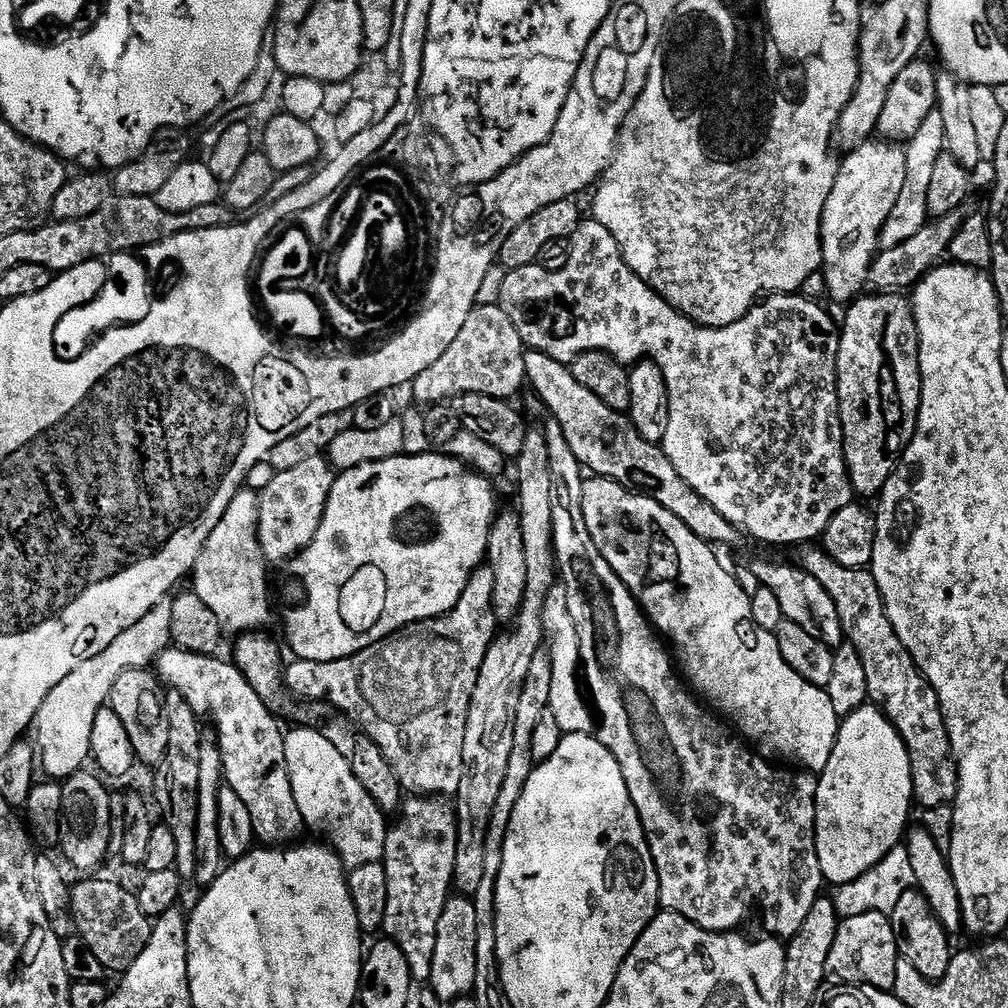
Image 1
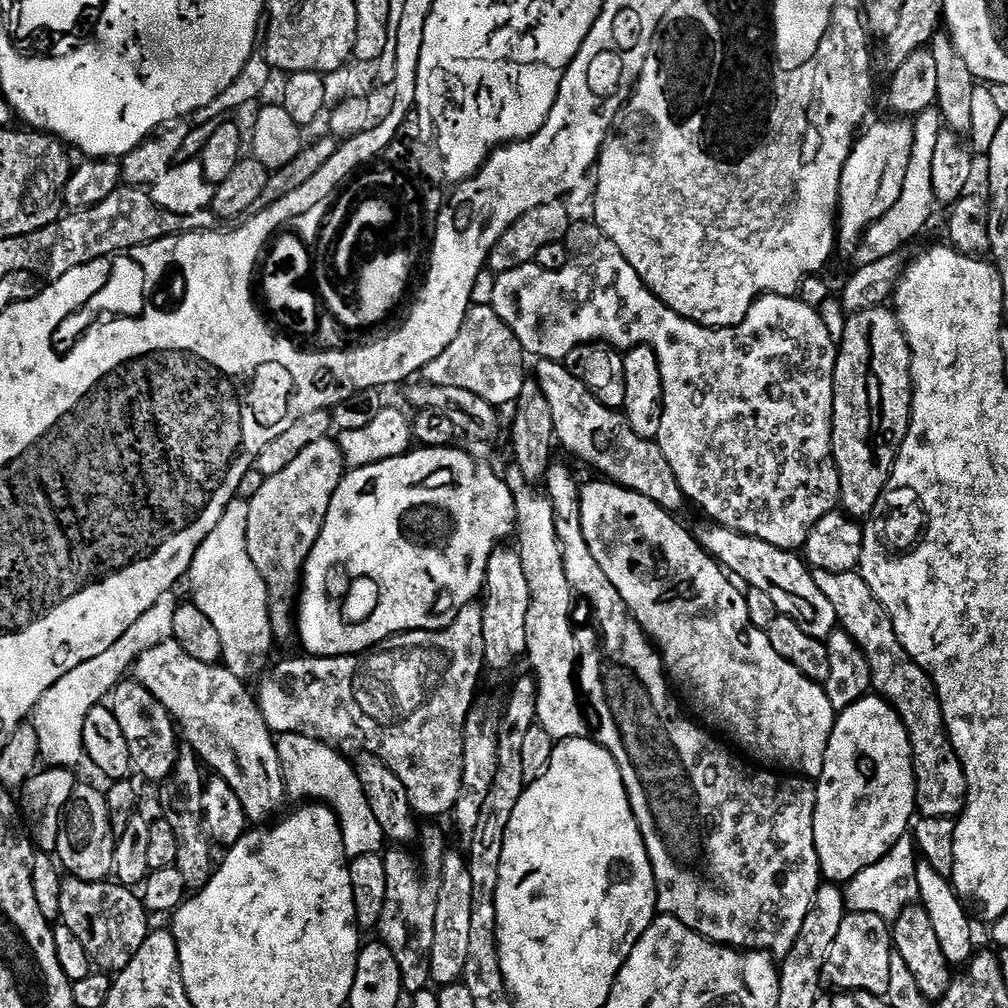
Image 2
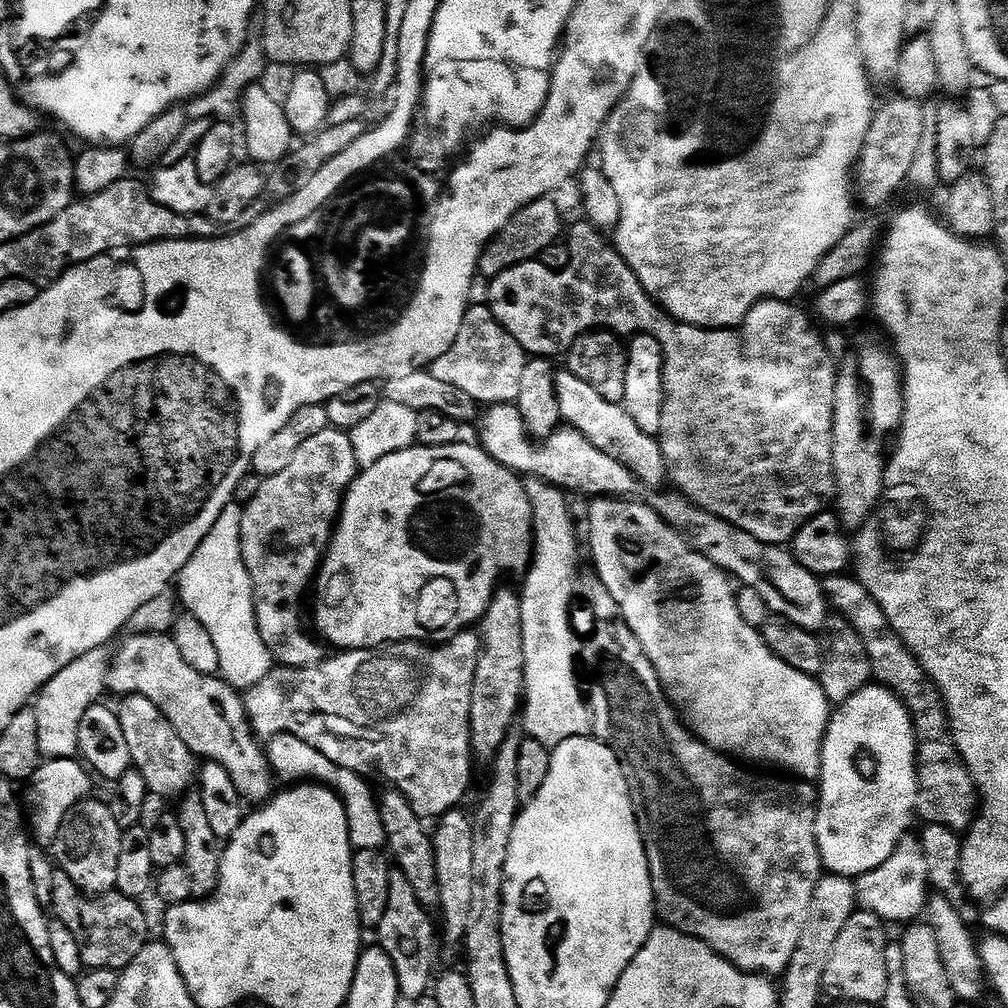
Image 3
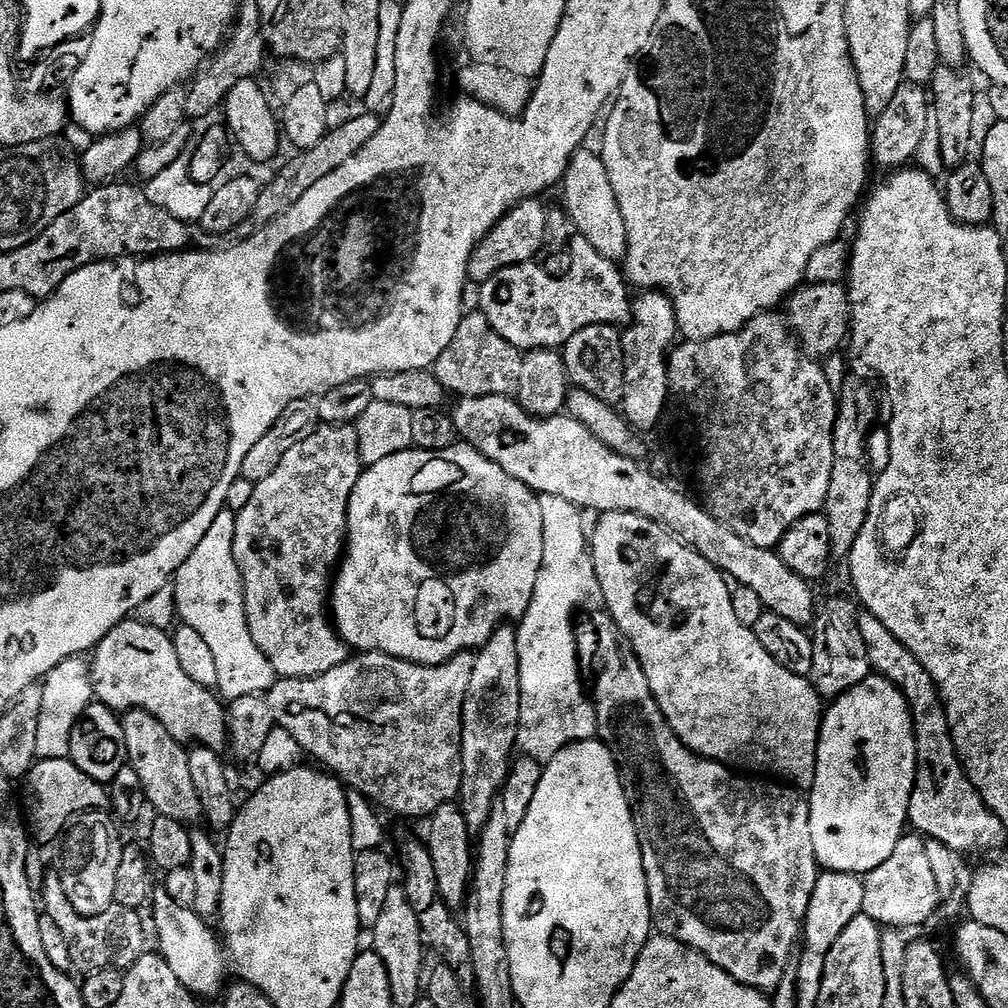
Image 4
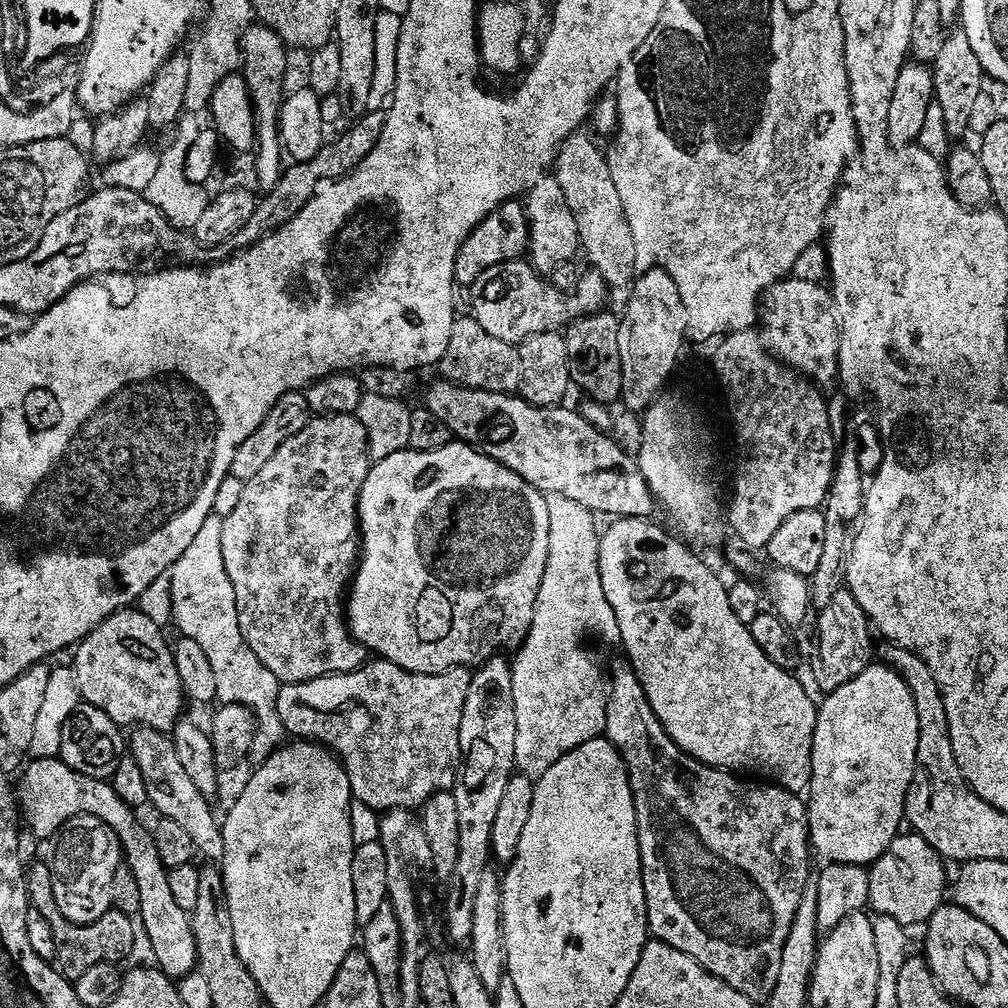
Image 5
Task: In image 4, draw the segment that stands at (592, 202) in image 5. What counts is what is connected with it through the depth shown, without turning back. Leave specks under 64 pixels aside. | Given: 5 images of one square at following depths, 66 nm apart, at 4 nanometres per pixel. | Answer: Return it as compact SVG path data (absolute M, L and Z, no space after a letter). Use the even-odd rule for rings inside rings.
M588 146L581 147L579 152L572 155L572 160L568 164L568 168L564 171L562 181L562 189L564 188L564 204L566 216L569 221L573 220L577 224L579 235L586 238L586 242L590 242L590 246L594 246L594 250L598 250L598 254L602 254L602 258L623 261L628 255L628 234L626 228L626 218L622 214L622 206L618 204L618 194L610 182L610 174L604 165L604 157L599 151L591 152Z

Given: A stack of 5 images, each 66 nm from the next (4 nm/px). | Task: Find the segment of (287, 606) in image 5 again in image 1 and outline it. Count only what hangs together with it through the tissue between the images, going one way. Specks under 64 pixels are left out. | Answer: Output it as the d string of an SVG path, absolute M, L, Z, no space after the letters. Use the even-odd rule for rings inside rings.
M324 456L306 458L294 470L278 472L276 477L258 494L260 509L258 510L258 538L260 549L269 565L287 565L318 534L318 526L322 522L322 514L326 510L328 495L337 473Z

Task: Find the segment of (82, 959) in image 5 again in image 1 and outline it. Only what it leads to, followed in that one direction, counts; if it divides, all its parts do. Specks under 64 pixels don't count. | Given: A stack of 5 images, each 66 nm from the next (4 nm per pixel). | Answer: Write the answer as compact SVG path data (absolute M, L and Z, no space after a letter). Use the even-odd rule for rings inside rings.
M96 878L81 879L84 881L71 889L72 923L98 962L102 962L109 973L123 974L131 969L134 958L142 954L152 933L152 920L142 914L142 908L131 891L127 892L112 880L92 879Z

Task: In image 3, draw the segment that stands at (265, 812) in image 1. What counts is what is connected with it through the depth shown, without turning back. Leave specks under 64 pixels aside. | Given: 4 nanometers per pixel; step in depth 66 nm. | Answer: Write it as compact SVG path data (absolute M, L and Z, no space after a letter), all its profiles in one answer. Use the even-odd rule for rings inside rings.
M141 632L132 634L129 640L121 639L119 641L120 649L116 656L111 657L108 666L108 679L106 688L109 693L117 692L117 697L125 696L145 696L162 710L162 714L174 726L178 738L186 742L186 746L192 752L192 755L204 762L211 762L222 766L226 774L234 782L238 790L240 799L245 802L264 802L273 795L272 780L274 773L268 765L268 758L261 741L257 739L252 731L252 726L248 722L248 715L244 712L244 698L237 689L230 687L225 681L220 679L219 675L207 676L194 666L189 666L182 659L182 654L178 654L178 646L174 646L171 635L157 634L154 632Z

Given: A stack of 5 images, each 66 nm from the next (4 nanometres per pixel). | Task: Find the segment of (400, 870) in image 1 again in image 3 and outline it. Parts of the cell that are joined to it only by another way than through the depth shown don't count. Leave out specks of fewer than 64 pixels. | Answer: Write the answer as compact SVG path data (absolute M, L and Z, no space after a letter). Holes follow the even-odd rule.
M393 871L392 877L390 878L390 898L386 902L386 914L382 914L382 922L378 929L378 935L380 935L378 947L390 958L390 962L394 962L394 970L398 974L400 995L408 1002L415 1002L419 996L425 995L434 980L432 963L436 960L438 930L434 925L433 917L431 920L428 916L431 916L429 909L418 902L414 890L410 890L410 882L406 882L406 878L400 871Z

